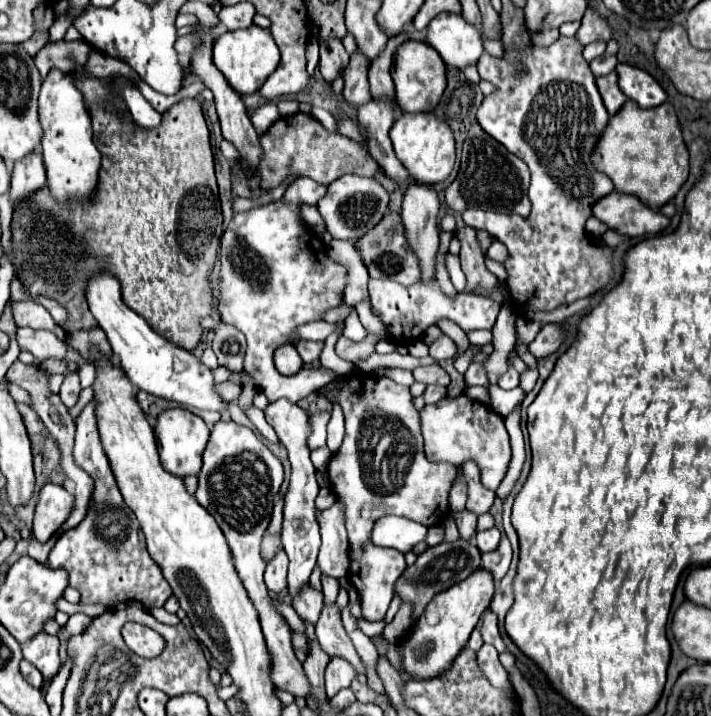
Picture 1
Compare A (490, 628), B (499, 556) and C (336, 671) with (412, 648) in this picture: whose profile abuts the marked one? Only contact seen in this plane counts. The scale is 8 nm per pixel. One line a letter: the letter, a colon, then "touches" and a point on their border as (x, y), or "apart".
A: touches (480, 617)
B: touches (490, 572)
C: apart

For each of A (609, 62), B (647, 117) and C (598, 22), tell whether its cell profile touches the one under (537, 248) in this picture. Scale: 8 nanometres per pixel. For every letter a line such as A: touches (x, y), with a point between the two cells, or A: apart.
A: touches (591, 71)
B: touches (595, 150)
C: touches (578, 42)

